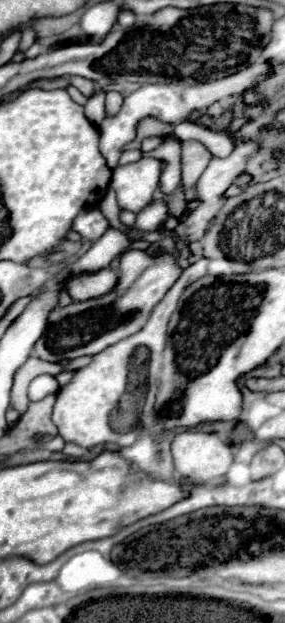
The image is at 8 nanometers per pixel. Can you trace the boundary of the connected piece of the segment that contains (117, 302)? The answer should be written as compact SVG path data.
M127 250L119 258L119 284L107 296L55 308L49 316L45 334L33 348L33 354L47 362L63 362L87 354L99 354L103 348L139 332L139 328L143 328L147 322L151 308L167 294L179 276L181 268L173 256L163 252L151 258L143 250Z

